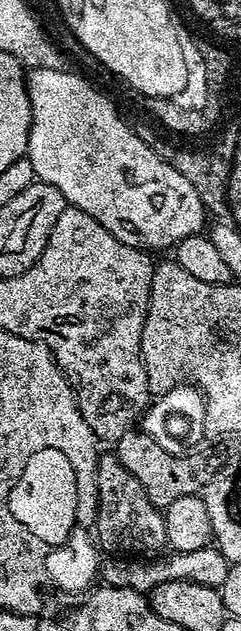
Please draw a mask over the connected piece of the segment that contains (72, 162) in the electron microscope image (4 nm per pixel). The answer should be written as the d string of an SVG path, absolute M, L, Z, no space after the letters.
M35 68L28 73L27 83L29 86L29 101L31 102L31 130L29 131L29 150L27 158L33 167L34 177L40 183L55 186L55 190L59 190L63 194L66 205L83 210L87 214L91 214L91 218L95 218L95 222L99 222L99 226L103 226L107 230L111 230L111 234L115 234L115 238L119 238L119 242L123 242L127 246L135 246L136 248L144 248L146 250L154 250L153 248L169 248L172 249L180 240L188 236L196 236L202 231L201 228L207 221L207 213L203 202L195 192L195 188L181 174L173 162L164 160L157 148L152 144L143 142L143 139L136 136L131 124L124 120L117 113L117 108L100 92L97 88L92 88L87 81L81 76L76 76L73 72L65 72L61 68Z

